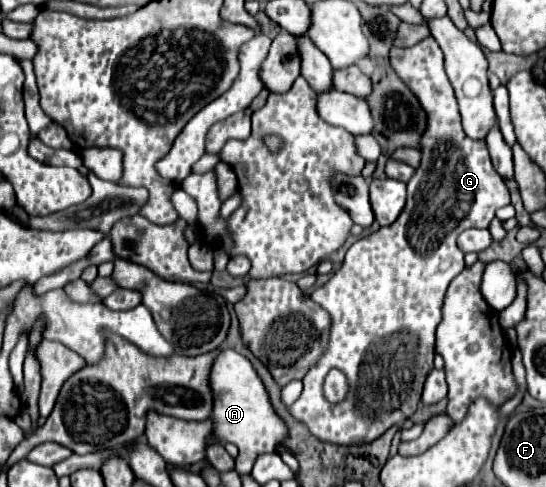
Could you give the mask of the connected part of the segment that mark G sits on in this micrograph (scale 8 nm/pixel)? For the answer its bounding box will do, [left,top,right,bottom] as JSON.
[289,36,511,444]

